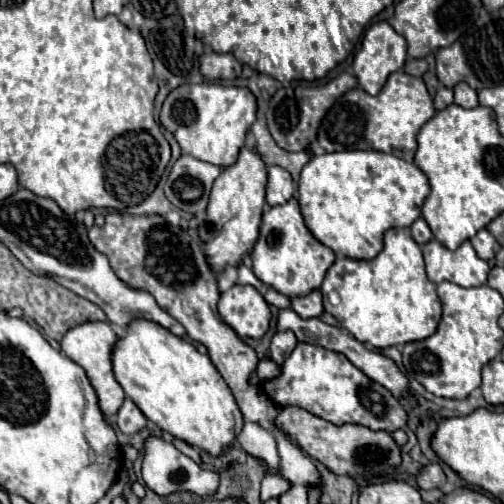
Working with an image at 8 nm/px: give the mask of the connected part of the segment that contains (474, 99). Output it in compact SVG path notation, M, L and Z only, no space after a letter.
M458 83L454 87L454 103L460 107L478 107L478 93L474 89L470 89L466 83Z

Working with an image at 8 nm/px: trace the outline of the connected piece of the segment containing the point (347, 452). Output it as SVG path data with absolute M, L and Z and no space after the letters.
M284 407L276 417L276 425L294 439L310 457L318 459L336 475L352 477L360 487L372 483L384 483L392 479L392 473L400 467L400 447L386 431L372 431L362 425L334 425L300 407Z

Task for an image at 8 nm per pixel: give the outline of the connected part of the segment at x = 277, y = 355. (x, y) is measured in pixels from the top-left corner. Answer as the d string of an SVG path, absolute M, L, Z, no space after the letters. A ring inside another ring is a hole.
M292 331L276 333L270 343L270 359L276 361L278 365L282 365L294 347L296 347L296 335Z

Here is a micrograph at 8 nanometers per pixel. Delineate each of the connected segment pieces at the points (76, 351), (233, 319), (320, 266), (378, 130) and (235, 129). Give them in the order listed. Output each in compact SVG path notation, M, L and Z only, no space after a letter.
M86 321L86 323L80 323L80 325L72 327L72 329L64 335L64 339L60 341L62 351L64 351L74 363L78 363L78 365L86 371L86 375L88 375L92 387L96 389L100 409L102 409L102 413L104 413L106 417L114 415L114 413L120 409L120 405L122 405L122 401L124 401L124 397L126 397L126 395L124 395L124 389L122 389L120 383L114 379L114 371L112 371L112 351L114 351L114 345L116 345L118 339L120 339L120 337L112 331L110 323L106 323L106 321Z
M232 285L220 295L218 313L240 337L260 339L270 327L270 307L252 285Z
M290 199L280 207L270 207L264 213L260 237L252 251L252 261L254 261L254 275L268 287L276 289L278 293L290 299L304 297L320 289L320 283L324 281L324 275L328 267L334 263L334 259L336 259L334 251L316 241L314 235L308 231L308 227L304 225L296 199Z
M396 71L388 77L380 95L372 97L364 89L354 87L344 93L326 113L318 131L318 143L328 153L332 151L350 151L350 149L376 149L384 153L402 155L412 159L418 143L416 135L420 127L432 119L436 113L432 97L420 77L412 77L404 71Z
M222 83L180 85L166 97L160 111L160 123L176 137L182 153L218 167L228 167L236 163L238 151L244 145L246 131L254 121L256 97L244 87Z

